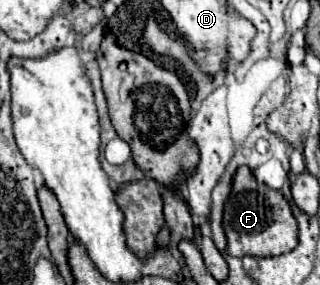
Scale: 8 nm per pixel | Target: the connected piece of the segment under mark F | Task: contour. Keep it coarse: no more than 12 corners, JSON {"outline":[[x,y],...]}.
{"outline":[[238,168],[224,206],[230,256],[298,244],[284,196]]}

